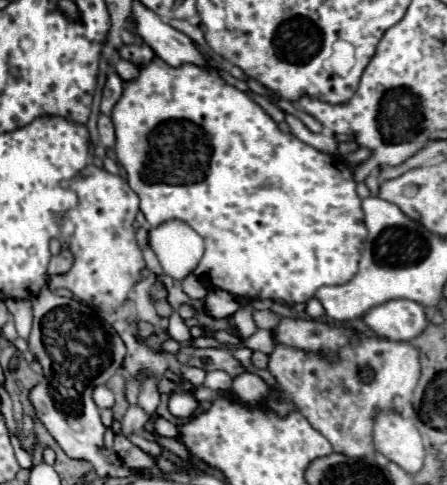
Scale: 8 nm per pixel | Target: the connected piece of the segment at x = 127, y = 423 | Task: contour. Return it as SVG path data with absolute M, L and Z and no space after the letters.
M130 406L122 418L122 428L120 428L120 434L122 436L132 436L134 432L142 432L146 422L150 420L150 416L140 408L140 406Z

